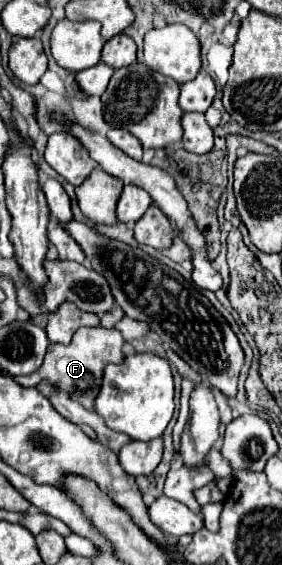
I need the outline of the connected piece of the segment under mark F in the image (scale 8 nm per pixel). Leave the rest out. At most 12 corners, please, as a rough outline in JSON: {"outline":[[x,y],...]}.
{"outline":[[80,328],[68,346],[50,344],[42,378],[92,410],[106,364],[124,362],[116,328]]}

